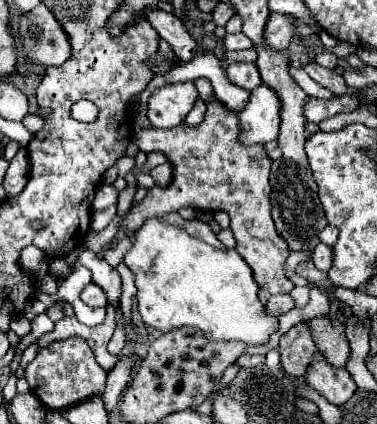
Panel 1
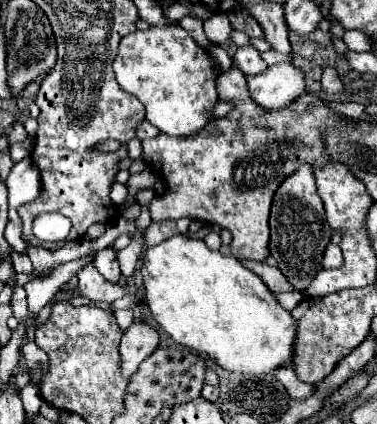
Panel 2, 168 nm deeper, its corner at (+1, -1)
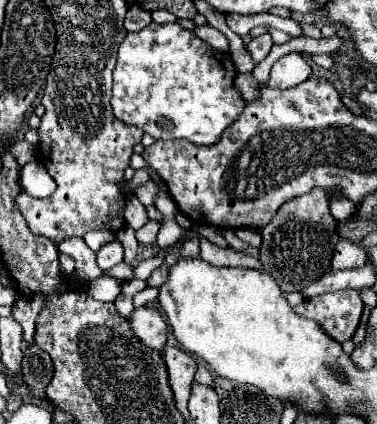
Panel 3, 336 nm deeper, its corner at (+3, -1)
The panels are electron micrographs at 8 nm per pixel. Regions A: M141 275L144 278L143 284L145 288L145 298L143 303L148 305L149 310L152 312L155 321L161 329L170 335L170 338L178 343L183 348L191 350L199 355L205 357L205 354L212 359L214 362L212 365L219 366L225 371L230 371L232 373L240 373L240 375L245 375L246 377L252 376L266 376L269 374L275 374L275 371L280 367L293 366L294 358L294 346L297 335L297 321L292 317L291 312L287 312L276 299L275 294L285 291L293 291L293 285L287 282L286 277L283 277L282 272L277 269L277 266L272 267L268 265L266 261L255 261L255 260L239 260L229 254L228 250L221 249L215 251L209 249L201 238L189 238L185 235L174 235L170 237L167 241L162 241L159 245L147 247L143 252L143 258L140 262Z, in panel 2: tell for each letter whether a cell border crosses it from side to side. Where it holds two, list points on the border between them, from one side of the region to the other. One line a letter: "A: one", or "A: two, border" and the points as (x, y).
A: two, border (240, 262), (255, 272), (274, 294)

